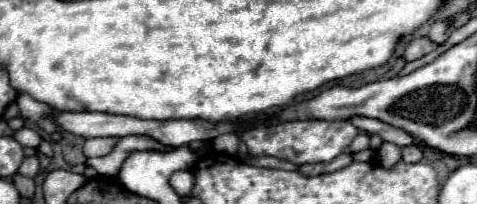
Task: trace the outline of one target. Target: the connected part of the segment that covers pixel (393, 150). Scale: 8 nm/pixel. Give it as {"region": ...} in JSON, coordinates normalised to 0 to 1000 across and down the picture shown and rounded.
{"region":[[[801,701],[797,740],[792,740],[792,799],[797,799],[797,819],[822,828],[834,789],[839,789],[839,721],[822,711],[822,701]]]}

